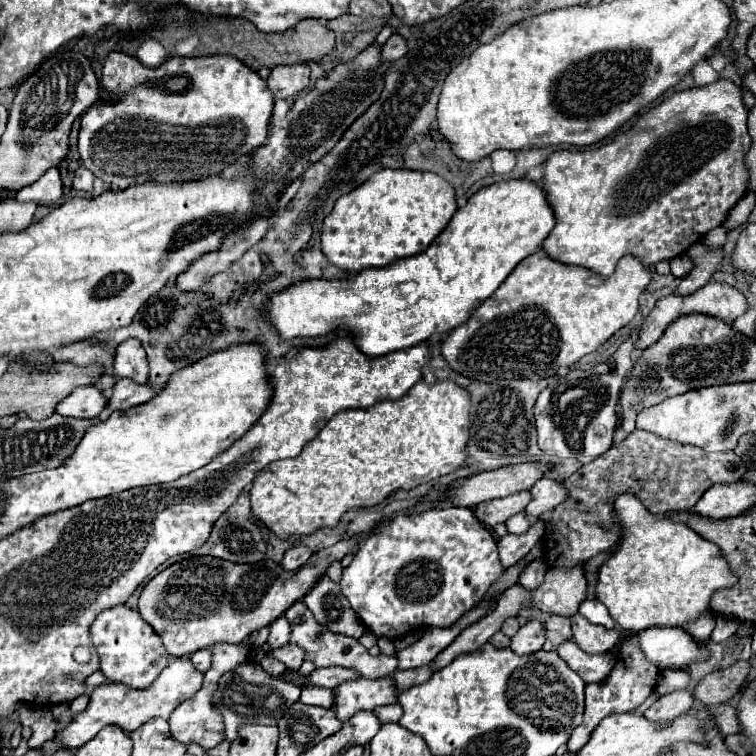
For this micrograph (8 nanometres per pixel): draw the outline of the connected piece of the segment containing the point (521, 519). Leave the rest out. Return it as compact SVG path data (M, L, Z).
M518 513L518 515L514 515L514 517L510 517L510 519L506 521L506 527L508 527L510 533L520 535L522 531L526 531L526 529L530 527L530 521L528 521L528 517L526 517L524 513Z

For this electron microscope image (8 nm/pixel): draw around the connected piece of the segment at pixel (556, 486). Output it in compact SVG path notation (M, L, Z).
M540 479L538 483L534 483L534 487L530 489L532 493L532 501L526 505L524 513L528 517L542 517L544 513L552 511L558 503L562 503L566 499L566 489L562 487L562 483L556 483L552 479Z

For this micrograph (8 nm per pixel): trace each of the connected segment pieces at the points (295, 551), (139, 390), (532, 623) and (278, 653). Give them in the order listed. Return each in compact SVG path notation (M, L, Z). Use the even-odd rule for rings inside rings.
M296 543L294 547L290 547L290 549L284 553L284 557L282 557L282 567L288 569L288 571L294 571L294 569L302 567L302 565L310 559L310 555L312 555L312 549L310 549L310 547L306 547L306 545L302 545L302 543Z
M118 379L112 387L112 395L108 399L108 409L124 411L124 409L150 401L156 393L158 393L158 389L150 389L146 385L136 385L130 379Z
M530 619L526 625L518 629L518 633L512 637L512 651L516 655L530 655L542 649L544 645L544 625L538 619Z
M284 645L280 649L270 649L268 657L286 663L286 667L298 669L302 665L302 661L304 661L304 651L298 645Z

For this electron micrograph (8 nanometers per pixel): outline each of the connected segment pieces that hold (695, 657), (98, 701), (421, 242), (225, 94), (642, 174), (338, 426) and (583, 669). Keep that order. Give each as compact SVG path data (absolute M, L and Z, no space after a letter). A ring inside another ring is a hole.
M680 627L644 629L638 633L638 643L646 661L658 669L684 669L708 657L704 645L698 645L692 635Z
M170 657L168 665L162 669L158 679L146 689L126 687L124 683L102 683L100 687L96 687L92 691L86 711L76 715L66 729L56 733L56 741L60 743L60 747L78 749L86 741L90 741L100 729L104 729L106 725L120 725L124 731L132 733L140 725L148 723L152 717L168 719L168 715L172 713L172 709L176 705L180 705L182 701L194 697L200 691L202 679L204 679L204 673L198 671L188 659Z
M382 169L374 173L366 183L342 195L342 199L334 203L332 213L322 223L322 253L332 265L348 273L360 273L370 267L382 267L398 257L422 253L446 227L456 209L458 207L454 187L440 175L410 169Z
M110 53L106 57L104 71L102 71L102 87L106 93L104 101L90 107L80 119L78 153L84 165L96 177L100 177L106 183L114 183L120 189L126 189L136 183L148 183L148 181L206 179L210 175L220 173L226 165L234 163L248 149L256 149L266 143L266 129L272 115L272 105L274 105L272 93L268 91L266 83L258 77L258 73L248 69L236 57L230 57L230 55L170 57L160 67L150 69L150 67L144 67L136 57L130 57L126 53ZM170 77L186 77L190 83L180 93L160 91L158 85L162 85L162 81Z
M720 79L712 85L704 85L704 87L694 87L694 89L686 89L686 91L678 91L672 97L668 97L666 101L662 101L658 107L650 109L648 113L644 113L630 131L618 133L614 137L614 141L596 147L596 149L586 149L586 151L556 151L548 157L546 161L546 173L544 173L544 181L542 187L546 189L548 201L554 209L556 215L556 227L550 231L550 235L544 241L544 251L552 257L558 259L562 263L568 265L582 265L582 267L590 267L592 271L600 273L600 275L610 275L616 267L616 263L620 261L622 255L636 255L638 259L642 259L644 265L656 265L662 259L674 259L678 255L684 255L688 251L688 247L692 247L694 243L698 243L710 229L724 225L724 221L728 219L728 213L736 207L736 203L748 193L748 181L750 181L750 173L746 167L746 151L750 151L750 135L748 135L748 127L746 127L746 119L748 119L748 107L742 101L742 87L738 87L736 83L728 81L728 79Z
M452 381L416 383L396 401L378 401L368 409L346 409L336 413L316 439L306 443L294 459L274 461L264 467L250 489L254 515L280 539L290 535L310 535L320 527L334 527L348 509L372 507L384 501L396 489L414 489L442 475L454 473L466 461L466 443L470 439L470 393Z
M566 641L556 649L558 655L586 681L586 683L596 683L602 681L610 675L616 655L614 653L602 653L602 655L590 655L584 653L574 641Z

